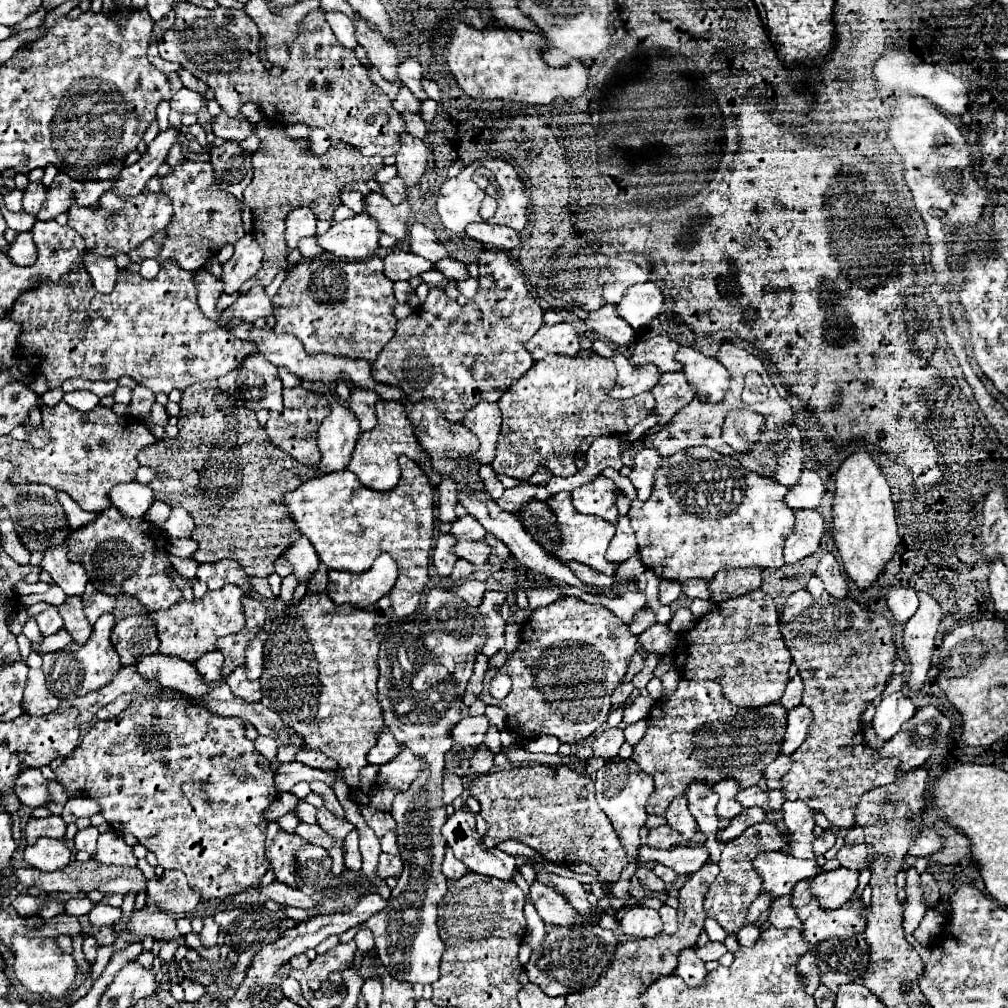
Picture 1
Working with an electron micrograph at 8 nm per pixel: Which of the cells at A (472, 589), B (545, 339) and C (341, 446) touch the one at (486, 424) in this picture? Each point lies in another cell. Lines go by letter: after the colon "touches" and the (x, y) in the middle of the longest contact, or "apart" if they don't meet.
A: apart
B: apart
C: apart

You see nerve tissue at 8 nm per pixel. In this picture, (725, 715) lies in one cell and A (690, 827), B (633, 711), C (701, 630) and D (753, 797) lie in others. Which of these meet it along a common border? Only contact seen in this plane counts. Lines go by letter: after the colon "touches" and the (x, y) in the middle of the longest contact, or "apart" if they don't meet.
A: touches (672, 802)
B: touches (650, 710)
C: touches (726, 696)
D: touches (748, 787)

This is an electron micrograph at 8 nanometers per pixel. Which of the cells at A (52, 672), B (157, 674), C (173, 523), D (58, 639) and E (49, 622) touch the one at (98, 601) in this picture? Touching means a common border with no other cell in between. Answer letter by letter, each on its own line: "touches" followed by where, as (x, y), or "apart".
A: touches (100, 616)
B: apart
C: apart
D: apart
E: apart

